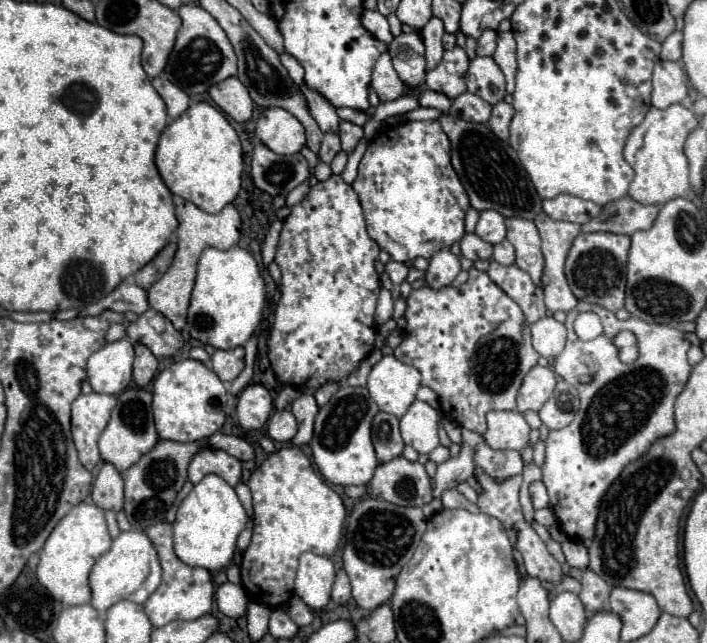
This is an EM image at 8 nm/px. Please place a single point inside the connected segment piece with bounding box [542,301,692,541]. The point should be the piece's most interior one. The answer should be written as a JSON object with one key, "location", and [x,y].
{"location":[625,407]}

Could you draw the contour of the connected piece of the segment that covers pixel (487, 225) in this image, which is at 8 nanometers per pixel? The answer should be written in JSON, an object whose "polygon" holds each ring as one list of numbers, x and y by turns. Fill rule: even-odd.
{"polygon":[[482,211,476,225,476,235,492,245,504,241,506,239,504,217,498,215,498,211]]}

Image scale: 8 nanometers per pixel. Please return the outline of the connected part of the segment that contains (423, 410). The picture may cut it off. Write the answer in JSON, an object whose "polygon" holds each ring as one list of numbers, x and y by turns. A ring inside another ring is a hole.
{"polygon":[[414,401,406,415,400,419,400,431,406,445,412,445,418,453,430,453,440,445,438,441,440,413,428,403]]}

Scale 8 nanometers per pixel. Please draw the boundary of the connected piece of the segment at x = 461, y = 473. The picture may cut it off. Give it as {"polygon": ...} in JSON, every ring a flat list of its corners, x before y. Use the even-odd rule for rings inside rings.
{"polygon":[[462,429,462,449,460,449,460,455,458,457,452,457,448,459,446,463,438,465,438,471,434,475,434,483,436,483,436,489,434,489,434,497,440,497,444,489,452,489,456,487,458,483,470,479,474,475,474,469,476,469,476,463,474,463,474,447,478,443,482,443,482,435,480,433,474,433,470,429]]}

